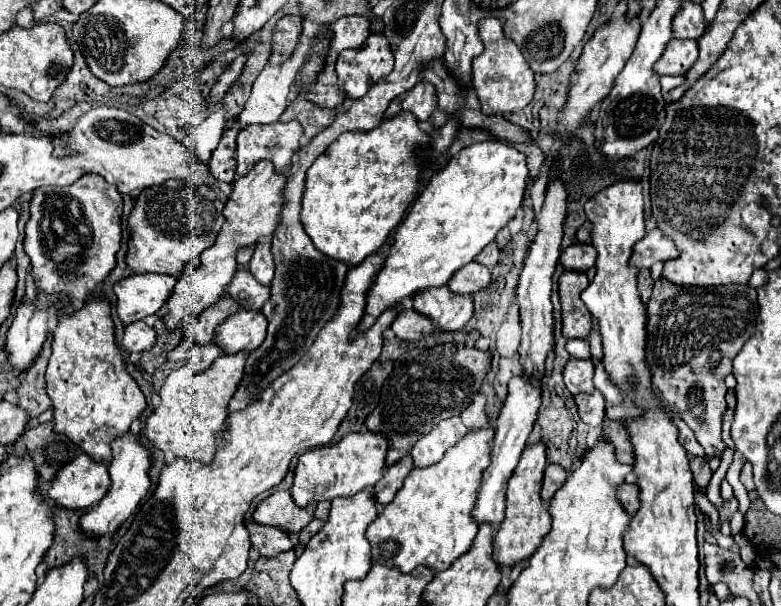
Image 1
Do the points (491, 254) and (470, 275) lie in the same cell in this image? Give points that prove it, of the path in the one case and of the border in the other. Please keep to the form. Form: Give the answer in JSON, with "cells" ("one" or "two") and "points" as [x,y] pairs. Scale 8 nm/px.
{"cells":"two","points":[[474,261],[477,262],[477,264],[480,264],[481,266],[486,266],[487,268],[493,270]]}

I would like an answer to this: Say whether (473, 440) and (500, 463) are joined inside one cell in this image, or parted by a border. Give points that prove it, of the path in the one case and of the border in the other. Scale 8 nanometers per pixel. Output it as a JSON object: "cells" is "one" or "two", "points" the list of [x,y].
{"cells":"two","points":[[478,527],[471,518],[471,512],[477,499],[483,472],[490,464],[492,448]]}

